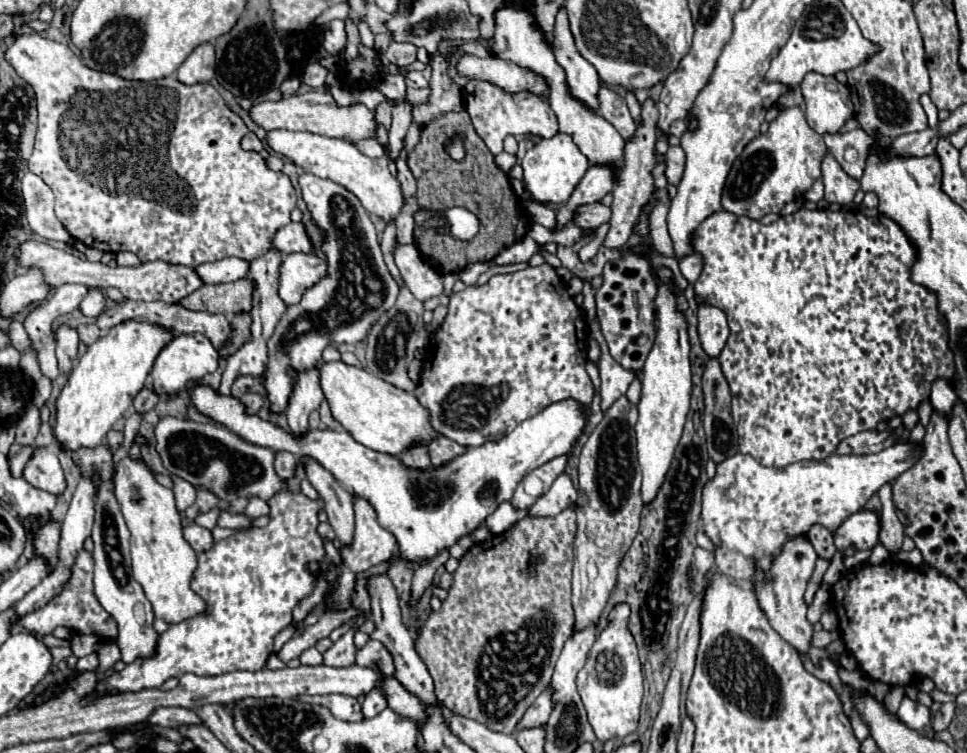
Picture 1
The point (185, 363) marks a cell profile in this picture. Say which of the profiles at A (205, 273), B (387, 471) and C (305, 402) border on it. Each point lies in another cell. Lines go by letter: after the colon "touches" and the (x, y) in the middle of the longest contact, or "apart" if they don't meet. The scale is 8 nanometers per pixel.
A: apart
B: touches (191, 385)
C: apart

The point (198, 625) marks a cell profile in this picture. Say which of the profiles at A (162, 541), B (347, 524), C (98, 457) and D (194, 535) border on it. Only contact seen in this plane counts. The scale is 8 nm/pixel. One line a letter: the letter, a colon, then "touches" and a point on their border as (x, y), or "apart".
A: touches (194, 593)
B: touches (305, 468)
C: touches (149, 657)
D: touches (206, 549)

